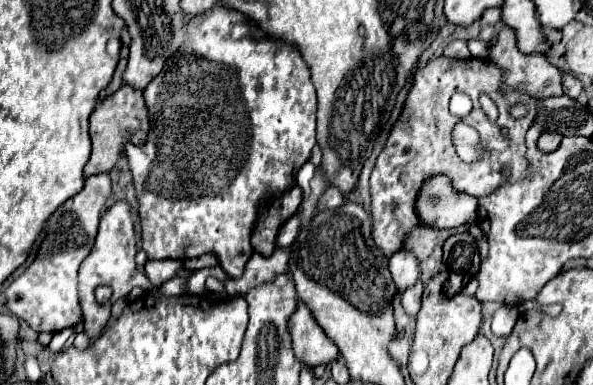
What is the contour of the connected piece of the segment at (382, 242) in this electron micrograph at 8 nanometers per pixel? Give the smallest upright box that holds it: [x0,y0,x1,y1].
[371,57,539,257]

